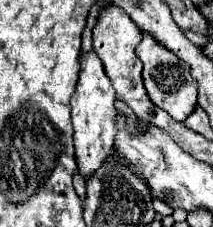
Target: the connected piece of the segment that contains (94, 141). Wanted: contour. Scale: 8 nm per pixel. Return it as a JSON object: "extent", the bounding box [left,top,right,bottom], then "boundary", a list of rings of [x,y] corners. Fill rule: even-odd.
{"extent":[72,51,116,179],"boundary":[[[94,51],[82,53],[80,55],[80,79],[76,85],[76,91],[72,95],[72,123],[74,123],[74,147],[76,147],[76,161],[80,173],[88,179],[100,163],[104,163],[108,151],[114,147],[114,137],[116,137],[116,127],[114,127],[114,117],[116,117],[116,107],[114,107],[114,87],[102,67],[102,61]]]}

